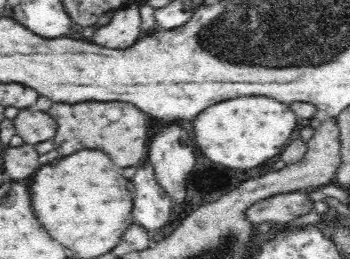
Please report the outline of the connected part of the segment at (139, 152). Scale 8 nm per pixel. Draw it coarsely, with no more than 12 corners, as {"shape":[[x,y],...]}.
{"shape":[[121,101],[55,103],[59,155],[147,157],[149,119]]}

